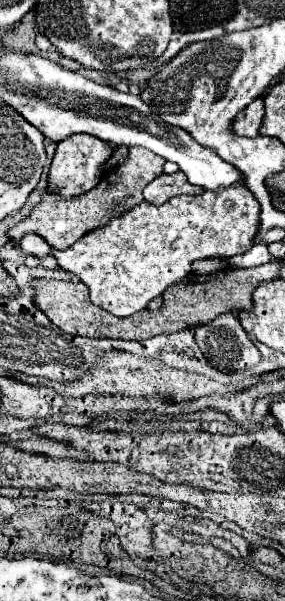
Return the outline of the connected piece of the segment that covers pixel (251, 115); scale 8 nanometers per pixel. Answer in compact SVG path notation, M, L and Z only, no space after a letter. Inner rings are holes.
M258 97L244 111L240 111L240 115L234 121L234 133L250 139L258 137L262 119L264 119L264 97Z

